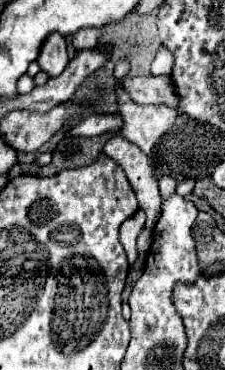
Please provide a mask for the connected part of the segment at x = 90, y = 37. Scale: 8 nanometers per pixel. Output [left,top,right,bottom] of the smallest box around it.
[71,30,103,52]

